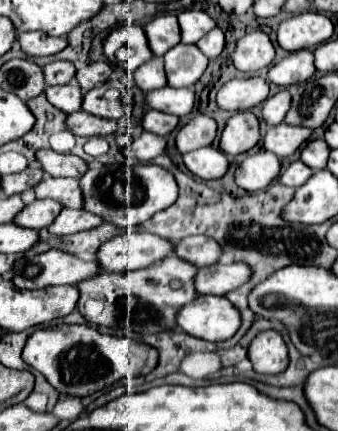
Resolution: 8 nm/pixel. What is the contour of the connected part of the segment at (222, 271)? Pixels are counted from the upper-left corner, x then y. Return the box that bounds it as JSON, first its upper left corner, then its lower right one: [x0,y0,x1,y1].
[195,264,253,296]

